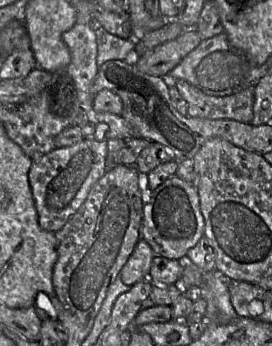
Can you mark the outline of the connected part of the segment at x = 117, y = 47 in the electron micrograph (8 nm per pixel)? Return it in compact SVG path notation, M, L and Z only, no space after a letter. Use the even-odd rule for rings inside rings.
M95 18L91 20L91 27L96 34L98 67L110 60L135 63L140 58L135 52L136 40L122 39L109 33Z

